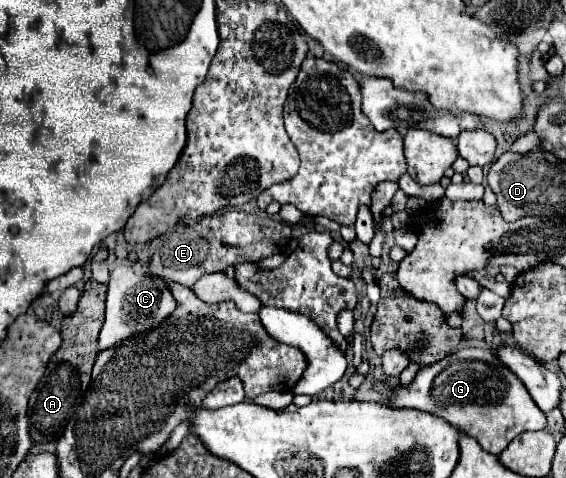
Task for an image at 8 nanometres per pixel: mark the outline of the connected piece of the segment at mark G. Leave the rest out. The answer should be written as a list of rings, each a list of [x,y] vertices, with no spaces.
[[[463,348],[443,360],[421,366],[411,384],[375,382],[373,390],[387,398],[393,408],[417,408],[445,418],[463,434],[473,436],[489,454],[501,454],[509,442],[527,430],[547,430],[545,414],[531,400],[527,388],[497,360],[493,350]]]

